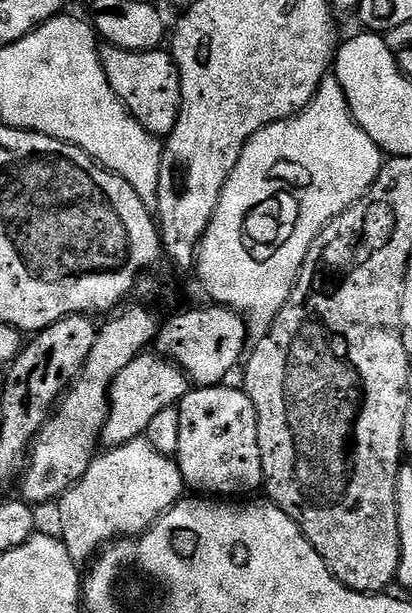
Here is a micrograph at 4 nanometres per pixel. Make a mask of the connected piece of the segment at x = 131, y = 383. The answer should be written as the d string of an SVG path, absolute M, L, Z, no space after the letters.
M157 353L136 356L127 367L120 369L114 384L110 386L110 416L106 418L102 430L101 446L109 449L143 438L156 413L177 405L191 389L192 384L186 372L178 364Z

